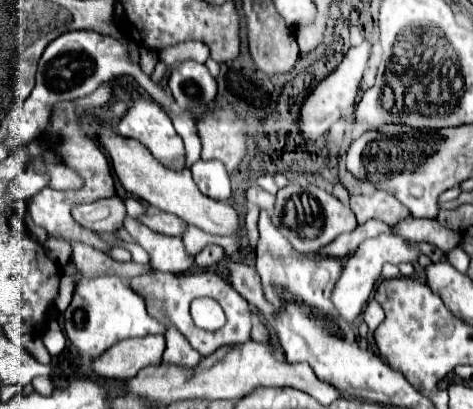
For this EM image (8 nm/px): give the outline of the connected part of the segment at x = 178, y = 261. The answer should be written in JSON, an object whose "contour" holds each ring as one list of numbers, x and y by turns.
{"contour":[[127,217,125,229,137,239,137,243,151,255,151,267,167,273,189,271,193,259,185,253,181,237,169,237,151,231,141,221]]}

